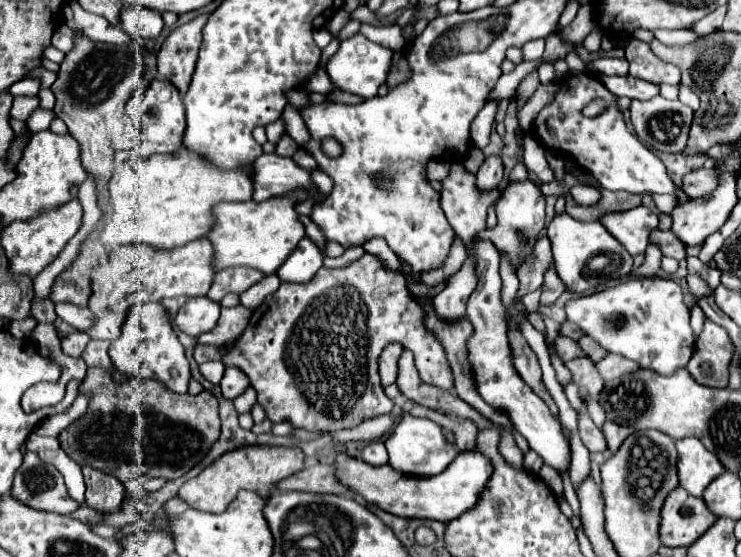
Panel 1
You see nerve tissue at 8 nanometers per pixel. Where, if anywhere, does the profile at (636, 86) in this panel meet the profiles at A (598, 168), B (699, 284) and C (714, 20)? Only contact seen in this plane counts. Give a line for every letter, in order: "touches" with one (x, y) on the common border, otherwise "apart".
A: touches (606, 86)
B: apart
C: apart

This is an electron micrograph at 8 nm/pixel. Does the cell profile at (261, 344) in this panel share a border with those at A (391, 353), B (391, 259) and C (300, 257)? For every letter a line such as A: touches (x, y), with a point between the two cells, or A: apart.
A: touches (380, 355)
B: touches (383, 261)
C: touches (303, 282)

